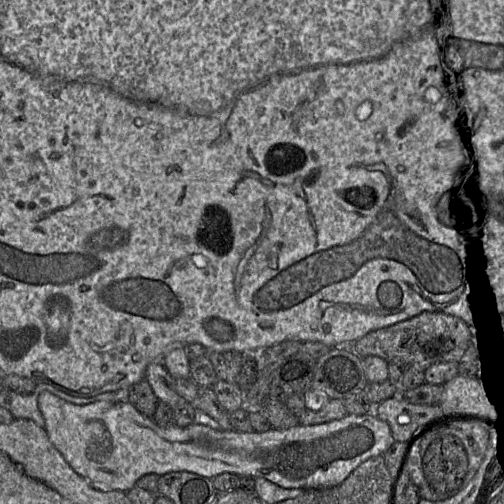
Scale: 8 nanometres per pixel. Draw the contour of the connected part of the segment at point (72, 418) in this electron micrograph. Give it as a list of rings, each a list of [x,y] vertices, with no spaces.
[[[50,392],[38,397],[39,410],[45,420],[44,429],[72,469],[92,485],[103,489],[128,492],[146,474],[162,476],[169,472],[188,471],[207,478],[222,473],[265,478],[283,488],[329,489],[339,486],[361,463],[383,455],[395,442],[389,425],[374,413],[346,414],[341,419],[316,425],[296,425],[286,429],[270,428],[264,432],[215,430],[192,423],[185,427],[176,424],[161,427],[152,418],[142,415],[130,402],[96,401],[87,405],[68,403]]]

